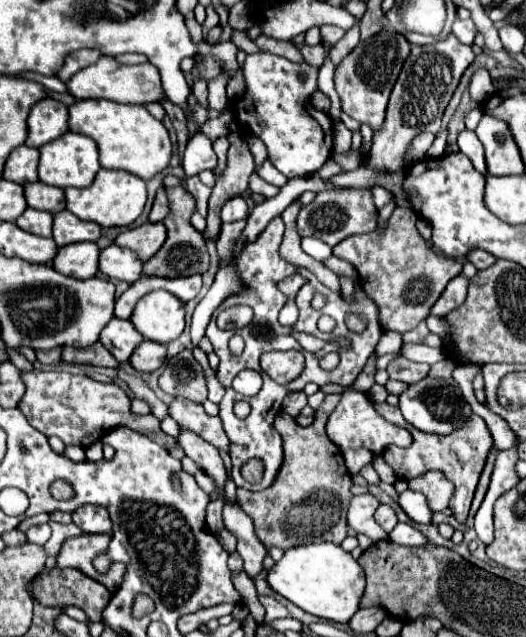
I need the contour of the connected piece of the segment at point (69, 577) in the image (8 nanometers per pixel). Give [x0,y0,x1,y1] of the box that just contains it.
[32,567,110,621]

